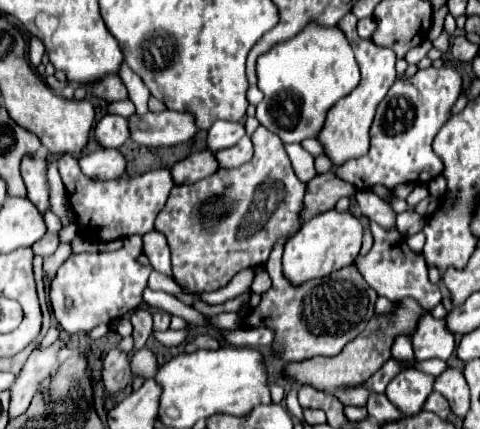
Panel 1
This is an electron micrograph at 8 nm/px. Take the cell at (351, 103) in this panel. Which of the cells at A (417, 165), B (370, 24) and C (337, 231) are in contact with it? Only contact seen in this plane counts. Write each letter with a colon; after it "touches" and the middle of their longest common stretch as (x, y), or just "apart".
A: touches (369, 130)
B: touches (358, 34)
C: apart

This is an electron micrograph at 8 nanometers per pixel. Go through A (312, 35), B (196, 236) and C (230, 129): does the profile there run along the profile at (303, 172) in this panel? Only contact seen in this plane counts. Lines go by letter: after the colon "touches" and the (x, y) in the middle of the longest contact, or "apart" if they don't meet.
A: touches (291, 142)
B: touches (291, 165)
C: apart

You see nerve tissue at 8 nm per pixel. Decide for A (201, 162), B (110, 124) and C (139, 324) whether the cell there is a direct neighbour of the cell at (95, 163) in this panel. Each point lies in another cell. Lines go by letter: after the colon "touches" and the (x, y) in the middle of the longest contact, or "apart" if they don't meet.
A: apart
B: touches (110, 148)
C: apart

